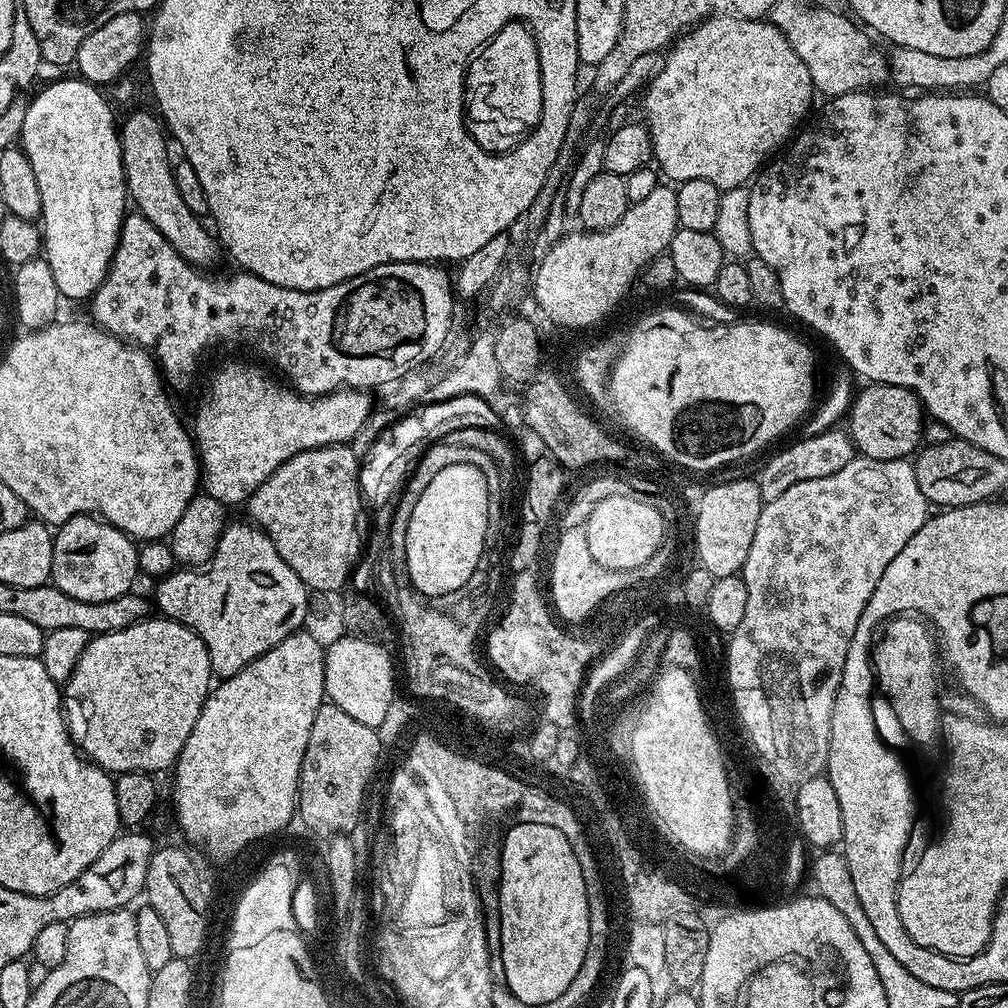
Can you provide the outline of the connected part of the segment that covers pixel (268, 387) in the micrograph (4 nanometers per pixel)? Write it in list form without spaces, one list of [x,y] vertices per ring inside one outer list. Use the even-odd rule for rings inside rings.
[[[240,360],[234,361],[233,364],[224,364],[213,374],[212,381],[208,384],[208,393],[205,394],[204,401],[201,402],[200,409],[196,412],[194,439],[196,450],[200,457],[202,488],[207,495],[214,497],[215,500],[222,502],[225,506],[233,506],[232,504],[243,505],[252,497],[254,490],[258,490],[258,486],[262,486],[262,482],[266,482],[270,478],[270,474],[277,472],[287,460],[294,458],[294,454],[302,454],[306,450],[314,450],[331,444],[348,444],[356,433],[362,430],[362,426],[367,421],[368,416],[374,411],[374,404],[372,404],[371,398],[368,397],[371,395],[359,388],[338,388],[334,392],[327,392],[325,396],[303,396],[287,383],[277,380],[271,380],[256,364],[243,364]]]

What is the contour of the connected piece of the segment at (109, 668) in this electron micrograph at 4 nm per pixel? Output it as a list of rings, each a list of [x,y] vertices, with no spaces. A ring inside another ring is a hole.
[[[152,619],[139,620],[134,626],[126,626],[126,630],[114,630],[113,632],[101,632],[93,635],[88,641],[86,650],[80,656],[80,661],[74,666],[74,674],[70,674],[67,684],[63,685],[62,688],[62,707],[66,717],[68,733],[76,741],[81,753],[109,774],[119,774],[121,772],[161,774],[160,772],[166,771],[167,768],[169,771],[182,754],[182,746],[186,746],[186,738],[190,738],[190,730],[194,730],[194,722],[198,722],[198,714],[202,714],[202,706],[214,684],[210,654],[202,642],[202,638],[198,638],[196,632],[191,632],[187,626],[178,623],[176,620]]]

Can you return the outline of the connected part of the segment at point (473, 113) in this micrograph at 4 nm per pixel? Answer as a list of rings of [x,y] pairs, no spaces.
[[[511,20],[468,61],[464,73],[464,115],[468,132],[487,152],[510,152],[540,121],[544,109],[544,83],[540,73],[540,51],[527,24]]]

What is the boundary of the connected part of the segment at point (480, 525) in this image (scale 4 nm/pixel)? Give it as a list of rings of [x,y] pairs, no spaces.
[[[458,464],[441,470],[430,484],[422,490],[422,496],[415,503],[414,512],[410,514],[409,529],[406,530],[406,564],[409,566],[409,582],[421,597],[440,596],[443,592],[461,591],[460,584],[476,572],[476,559],[486,548],[485,525],[486,505],[484,506],[484,487],[490,481],[483,476],[482,470],[474,465]]]

